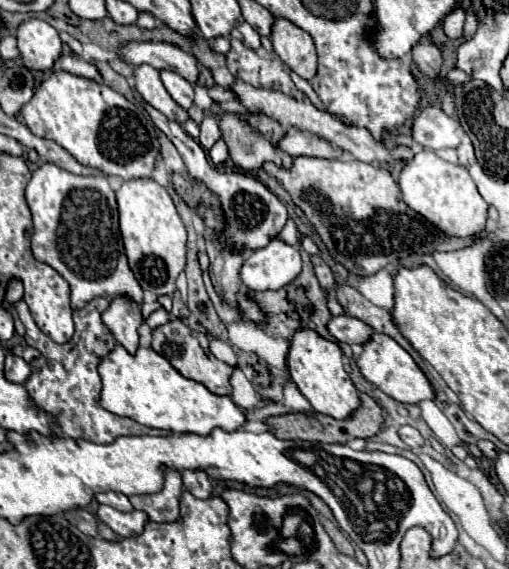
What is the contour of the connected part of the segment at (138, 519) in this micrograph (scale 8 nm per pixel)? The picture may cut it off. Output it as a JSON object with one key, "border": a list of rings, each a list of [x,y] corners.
{"border":[[[100,506],[96,514],[104,524],[108,524],[122,538],[138,536],[144,530],[144,524],[148,522],[148,514],[142,510],[120,512],[120,510],[114,510],[112,506]]]}

